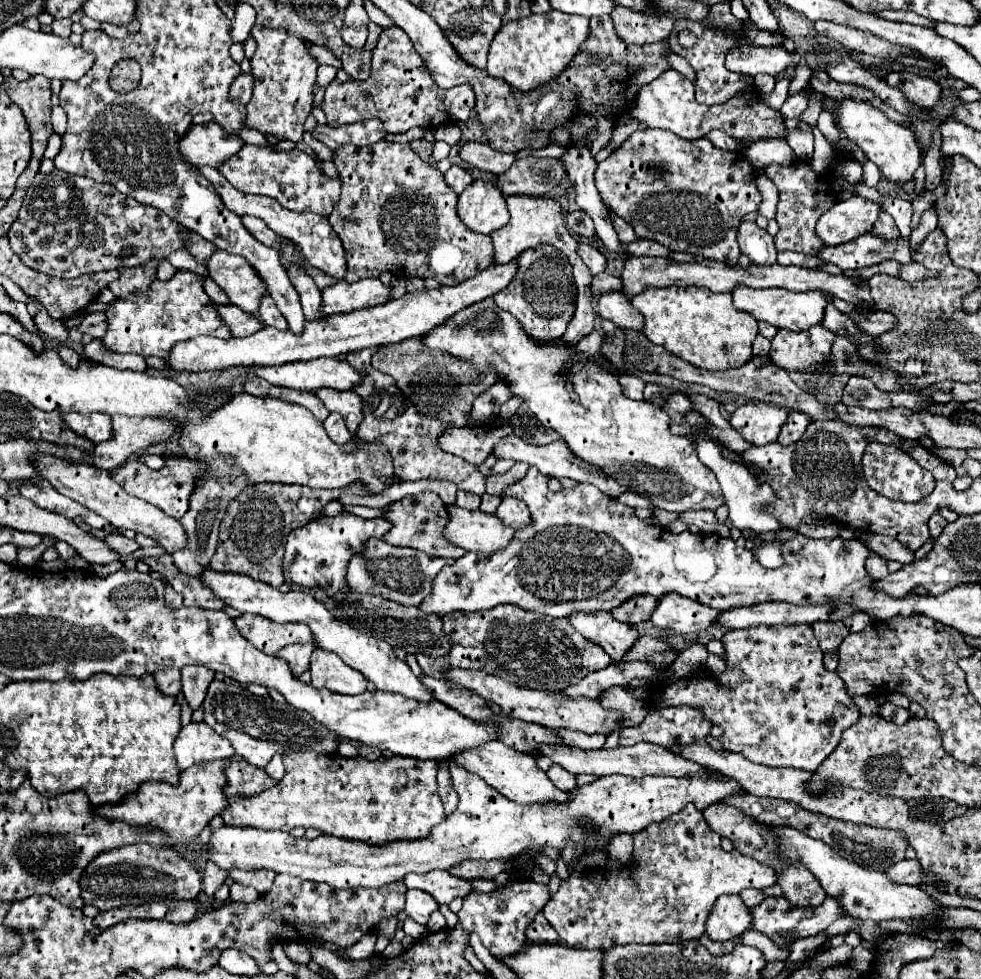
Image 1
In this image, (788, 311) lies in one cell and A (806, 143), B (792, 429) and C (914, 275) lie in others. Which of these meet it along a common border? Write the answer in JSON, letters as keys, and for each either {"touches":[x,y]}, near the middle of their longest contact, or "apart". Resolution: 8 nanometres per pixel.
{"A":"apart","B":"apart","C":"apart"}

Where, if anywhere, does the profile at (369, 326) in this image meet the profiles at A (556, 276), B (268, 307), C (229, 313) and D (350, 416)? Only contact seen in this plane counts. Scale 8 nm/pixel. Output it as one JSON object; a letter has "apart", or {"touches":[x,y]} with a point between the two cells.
{"A":{"touches":[510,280]},"B":{"touches":[275,327]},"C":{"touches":[248,335]},"D":"apart"}

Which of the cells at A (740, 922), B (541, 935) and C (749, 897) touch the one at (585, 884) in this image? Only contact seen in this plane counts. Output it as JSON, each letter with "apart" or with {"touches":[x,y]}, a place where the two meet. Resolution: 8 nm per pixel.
{"A":{"touches":[711,907]},"B":{"touches":[551,926]},"C":{"touches":[749,888]}}

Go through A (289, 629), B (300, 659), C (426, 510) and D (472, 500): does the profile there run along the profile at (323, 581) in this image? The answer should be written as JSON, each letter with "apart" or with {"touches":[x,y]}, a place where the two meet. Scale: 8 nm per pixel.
{"A":"apart","B":"apart","C":{"touches":[390,526]},"D":"apart"}

